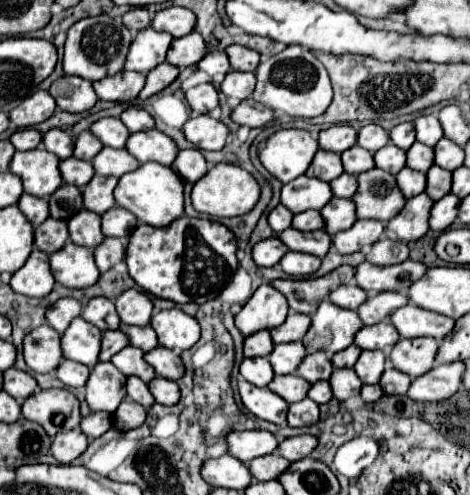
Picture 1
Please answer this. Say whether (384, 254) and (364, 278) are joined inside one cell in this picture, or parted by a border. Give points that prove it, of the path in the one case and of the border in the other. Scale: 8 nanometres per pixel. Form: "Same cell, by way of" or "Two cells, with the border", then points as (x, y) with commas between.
Two cells, with the border (366, 261), (370, 262), (371, 264), (376, 264), (380, 267), (385, 267), (402, 264), (403, 262), (405, 262), (405, 260), (409, 259)

